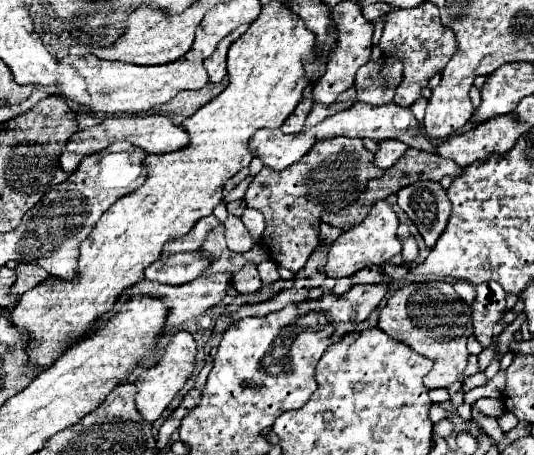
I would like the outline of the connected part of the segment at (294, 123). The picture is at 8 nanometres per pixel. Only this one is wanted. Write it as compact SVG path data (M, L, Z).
M302 99L302 103L298 103L298 107L288 115L288 119L282 123L280 129L284 133L300 133L304 129L310 109L312 109L312 99Z

